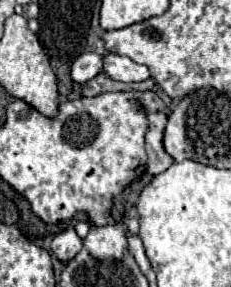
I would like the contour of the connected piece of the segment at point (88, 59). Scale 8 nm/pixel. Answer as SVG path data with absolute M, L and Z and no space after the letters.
M82 53L70 69L72 81L76 83L86 83L94 79L98 73L102 73L102 55L98 53Z

